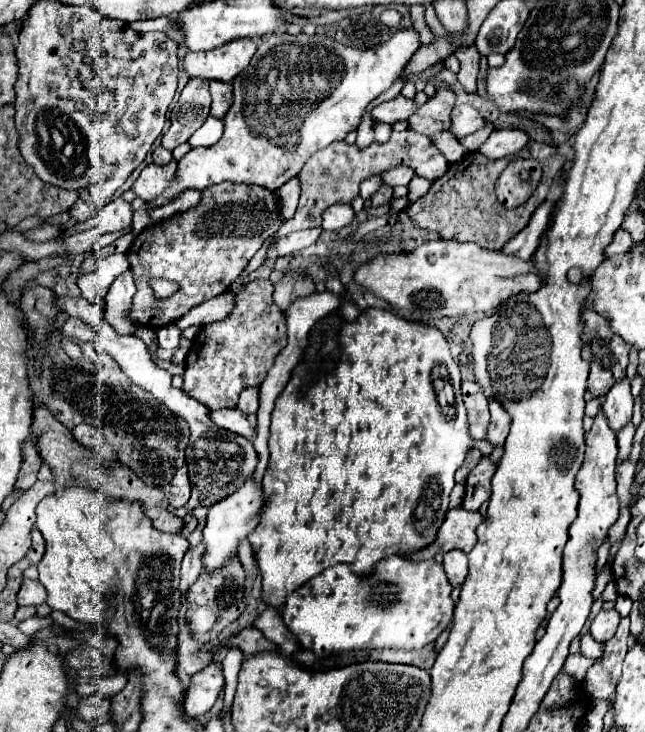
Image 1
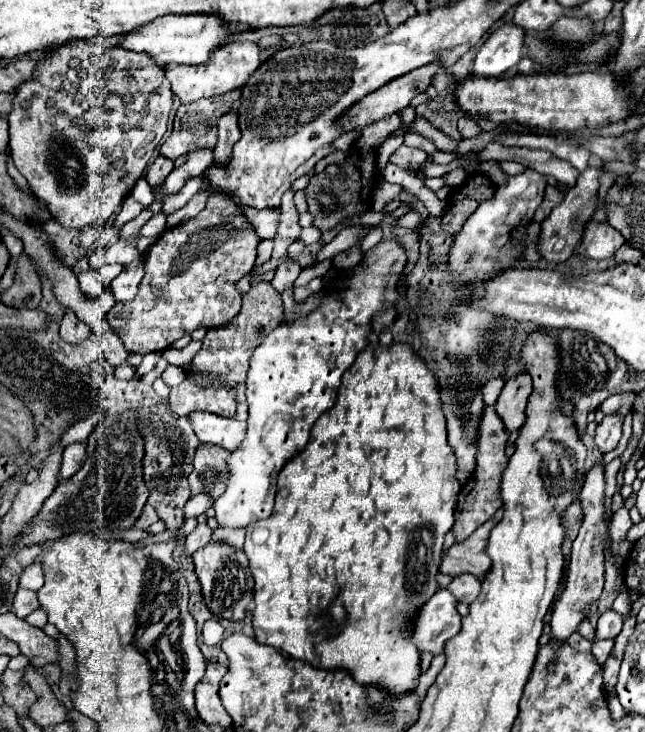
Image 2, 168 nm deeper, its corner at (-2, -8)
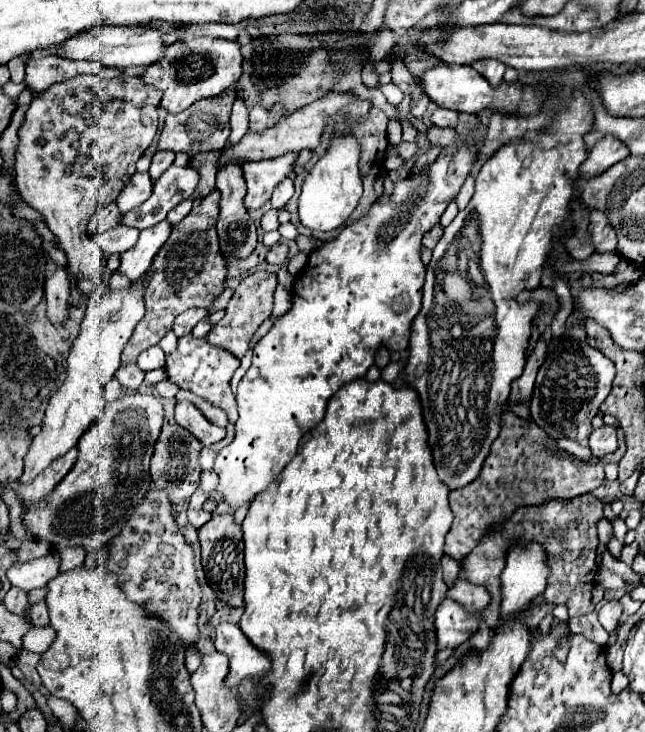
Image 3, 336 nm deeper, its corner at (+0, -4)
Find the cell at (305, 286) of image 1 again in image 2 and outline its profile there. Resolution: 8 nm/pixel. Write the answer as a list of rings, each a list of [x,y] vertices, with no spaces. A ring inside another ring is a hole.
[[[287,259],[287,261],[281,261],[277,265],[277,271],[275,271],[275,279],[273,279],[273,287],[277,291],[283,291],[285,287],[291,287],[295,283],[295,279],[299,277],[301,273],[301,265],[295,261],[295,259]]]

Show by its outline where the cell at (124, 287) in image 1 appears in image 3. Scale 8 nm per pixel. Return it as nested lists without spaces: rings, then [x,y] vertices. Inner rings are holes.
[[[161,221],[149,229],[143,229],[135,247],[131,247],[129,251],[121,255],[119,273],[125,275],[129,281],[139,279],[139,275],[143,275],[149,269],[153,257],[163,247],[163,243],[169,239],[169,235],[171,235],[169,221]]]

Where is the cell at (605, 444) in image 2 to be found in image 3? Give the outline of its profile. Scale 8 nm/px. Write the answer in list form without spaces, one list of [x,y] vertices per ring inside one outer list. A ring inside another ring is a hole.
[[[603,425],[601,429],[595,429],[589,437],[589,447],[595,457],[613,453],[617,449],[617,429],[611,425]]]

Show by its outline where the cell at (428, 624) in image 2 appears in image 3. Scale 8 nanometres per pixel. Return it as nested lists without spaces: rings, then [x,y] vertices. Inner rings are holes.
[[[445,599],[435,611],[435,633],[437,633],[437,649],[455,649],[459,647],[471,633],[477,631],[477,621],[471,619],[465,609],[453,599]]]

